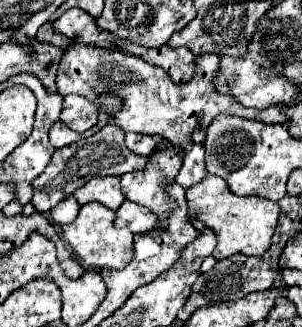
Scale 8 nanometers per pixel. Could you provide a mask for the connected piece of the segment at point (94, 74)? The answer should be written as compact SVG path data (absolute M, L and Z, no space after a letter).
M72 42L60 62L60 72L56 76L56 86L62 96L66 94L80 94L86 96L90 102L98 102L100 106L100 96L102 94L114 94L122 100L122 108L116 114L108 114L100 106L100 122L84 132L78 134L70 130L64 122L56 122L50 128L50 142L54 148L64 148L74 142L78 142L82 136L92 136L106 124L114 124L122 128L124 132L136 132L136 134L152 134L170 140L176 144L180 150L188 150L192 144L192 128L198 124L198 116L202 118L204 130L212 122L214 116L218 114L234 114L234 116L244 116L244 118L254 118L262 122L278 122L278 106L268 108L264 112L256 112L256 108L244 108L232 100L232 96L216 94L212 92L212 72L216 72L216 60L220 60L218 54L202 54L196 56L196 74L188 82L172 82L170 76L162 70L156 68L128 52L122 50L108 50L108 48L96 48L90 44L82 42Z

